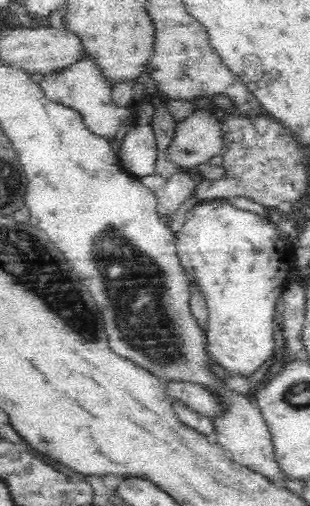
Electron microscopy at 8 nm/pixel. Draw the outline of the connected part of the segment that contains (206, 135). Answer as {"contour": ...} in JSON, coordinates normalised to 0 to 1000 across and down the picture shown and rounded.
{"contour":[[[629,217],[568,245],[542,308],[587,332],[623,332],[674,320],[690,308],[713,308],[716,287],[729,283],[716,247],[719,239],[687,217]]]}

